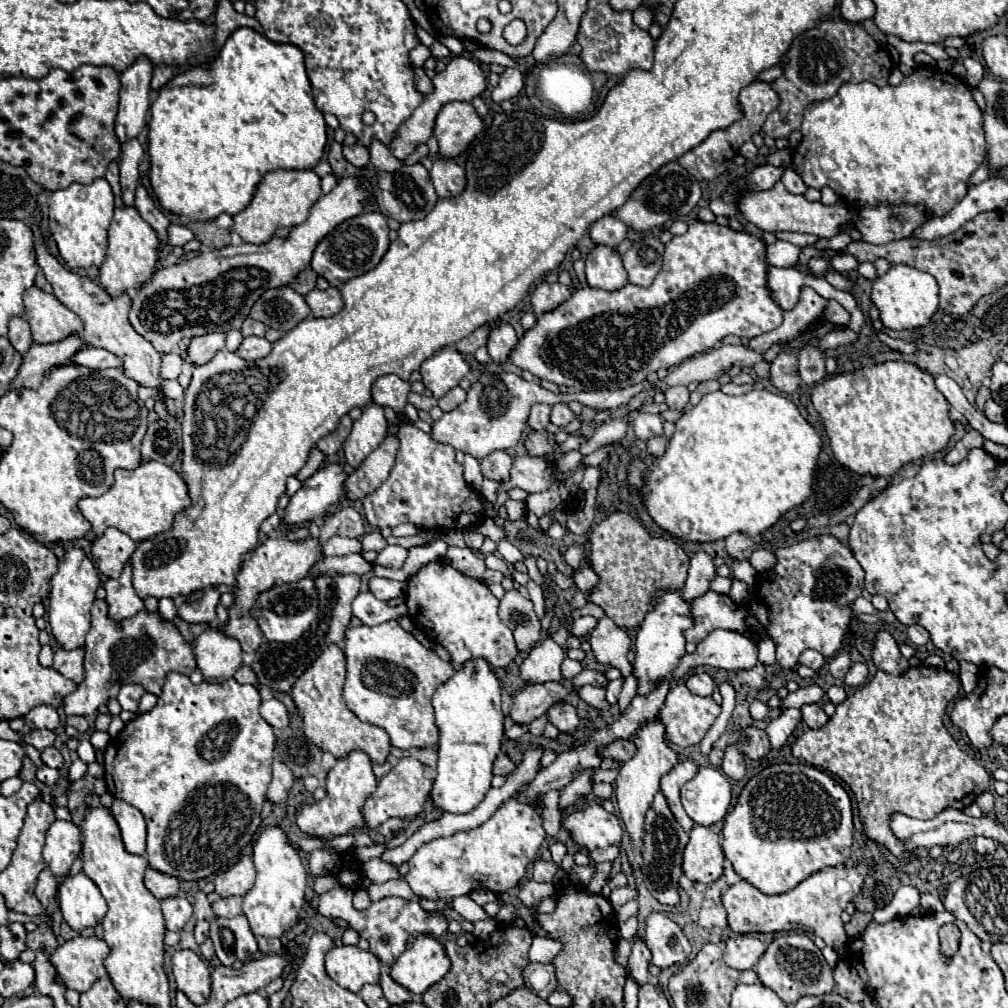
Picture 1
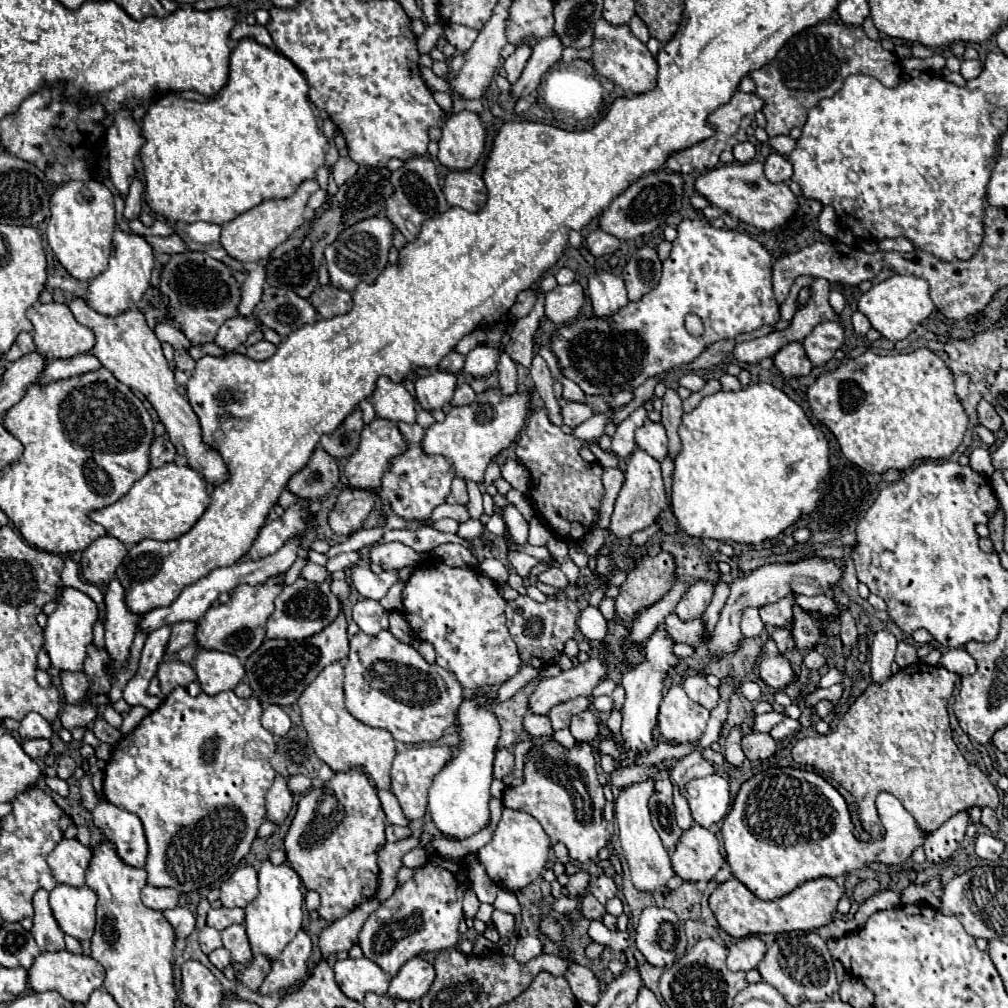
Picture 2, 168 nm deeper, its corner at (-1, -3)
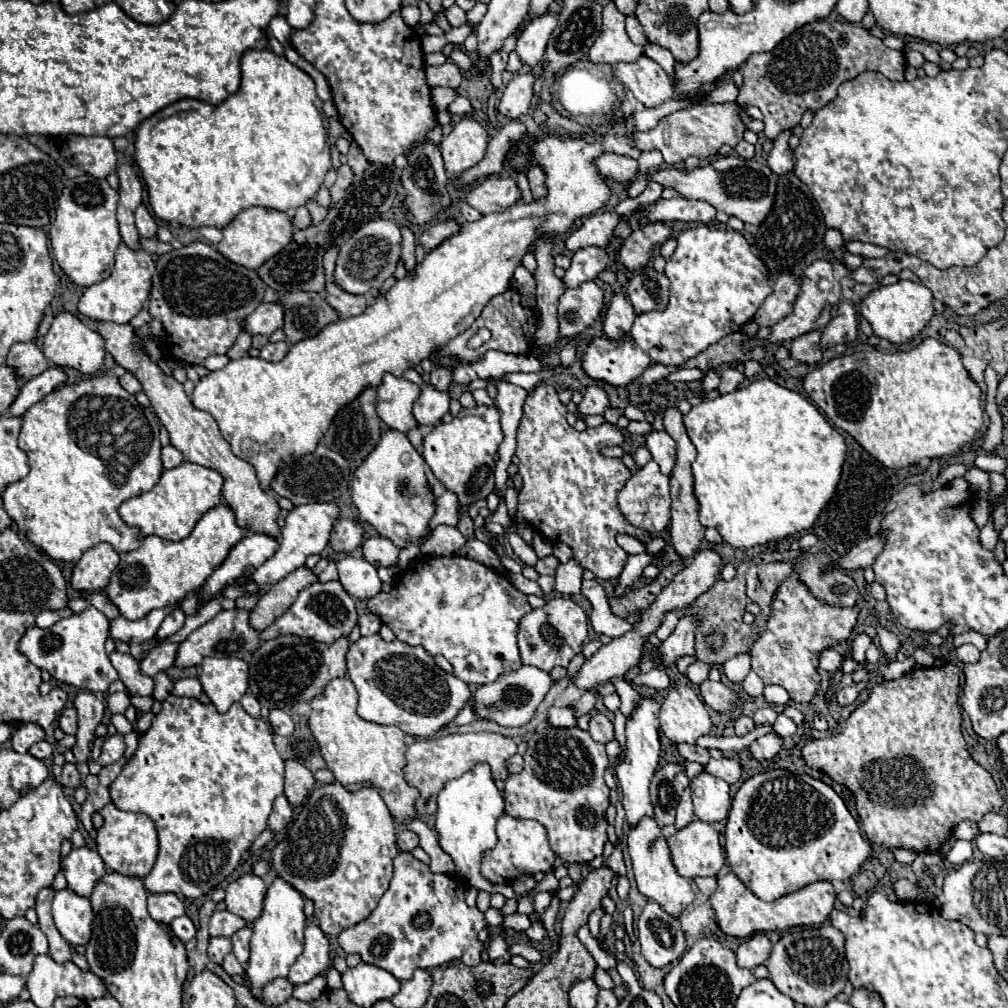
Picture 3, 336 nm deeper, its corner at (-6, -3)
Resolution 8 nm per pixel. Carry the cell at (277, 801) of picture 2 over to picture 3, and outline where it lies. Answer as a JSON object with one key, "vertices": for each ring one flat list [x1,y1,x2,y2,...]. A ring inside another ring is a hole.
{"vertices":[[279,795,275,799,275,805,273,805,273,811,269,815,269,821,267,821,267,827,273,831,273,833,279,833,281,829,285,829,293,819,293,807,291,803,287,801,285,795]]}

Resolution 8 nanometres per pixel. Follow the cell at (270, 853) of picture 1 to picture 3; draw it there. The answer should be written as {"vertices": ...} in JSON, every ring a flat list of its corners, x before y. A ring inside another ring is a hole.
{"vertices":[[275,879,265,895,265,907,261,917,251,925,251,957,247,963,247,977,251,987,263,989,277,977,287,977,289,967,303,953,303,931,305,931,305,915,303,915,303,897,283,879]]}

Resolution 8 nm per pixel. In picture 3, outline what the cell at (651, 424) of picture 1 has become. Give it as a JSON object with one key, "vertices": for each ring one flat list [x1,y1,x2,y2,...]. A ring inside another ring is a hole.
{"vertices":[[651,431,647,435,647,449,651,451,653,459,659,463,665,475,671,475,675,465,675,441,667,431]]}

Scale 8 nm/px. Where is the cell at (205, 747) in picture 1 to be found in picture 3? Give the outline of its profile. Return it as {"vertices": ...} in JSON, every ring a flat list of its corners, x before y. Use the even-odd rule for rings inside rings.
{"vertices":[[169,695,151,729,141,735,133,759,109,787,119,809,145,813,157,827,159,855,151,873,143,879,145,889,149,893,177,893,189,899,211,893,235,871,253,839,267,829,273,801,283,793,283,769,285,763,273,745,269,725,247,715,239,703,233,703,227,713,219,713,213,703,203,705,197,699]]}

